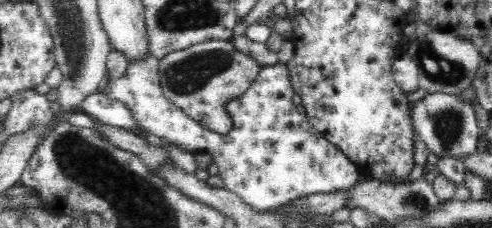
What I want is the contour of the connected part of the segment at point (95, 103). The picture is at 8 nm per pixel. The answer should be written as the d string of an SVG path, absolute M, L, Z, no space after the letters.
M98 91L87 95L81 101L81 110L98 122L131 131L135 135L143 137L147 132L139 126L131 109L124 102L113 100Z

